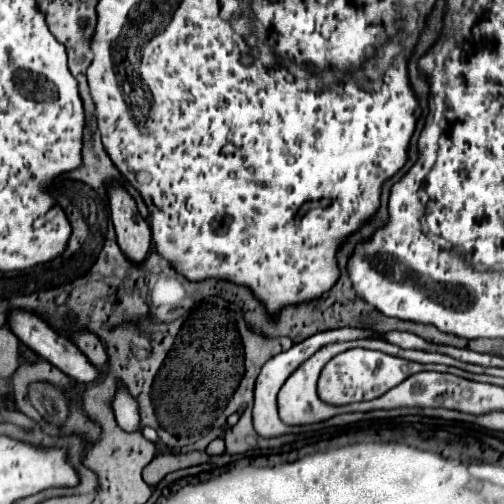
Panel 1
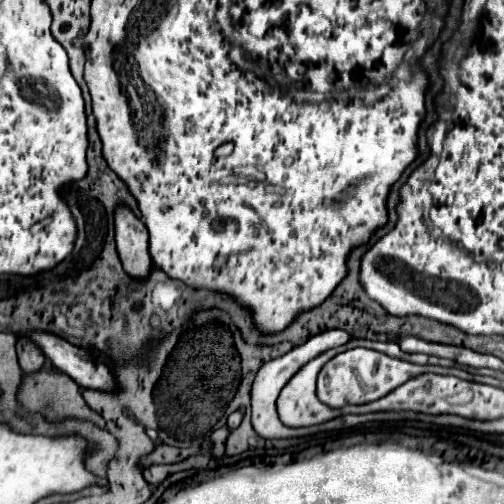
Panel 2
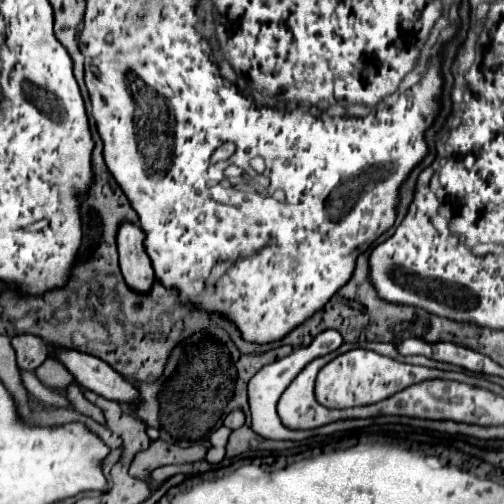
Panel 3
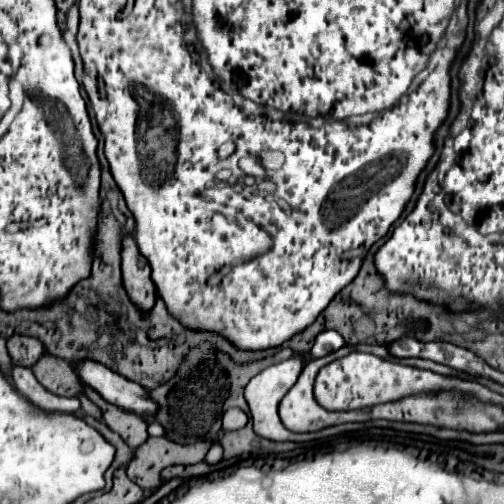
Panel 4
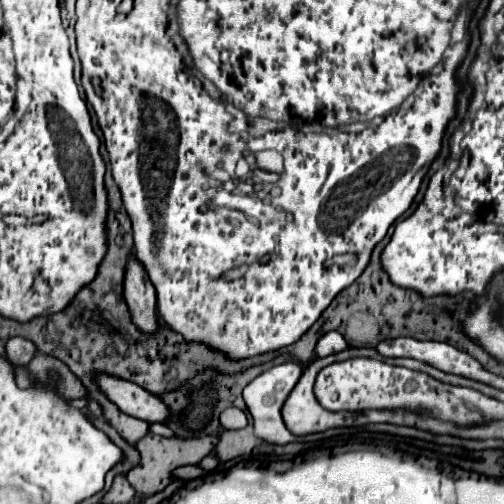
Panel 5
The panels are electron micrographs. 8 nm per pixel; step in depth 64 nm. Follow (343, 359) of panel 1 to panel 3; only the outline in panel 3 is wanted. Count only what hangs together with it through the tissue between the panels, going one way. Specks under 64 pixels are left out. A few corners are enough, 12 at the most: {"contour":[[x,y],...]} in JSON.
{"contour":[[356,348],[318,372],[326,408],[364,406],[428,378],[484,376],[412,366]]}

